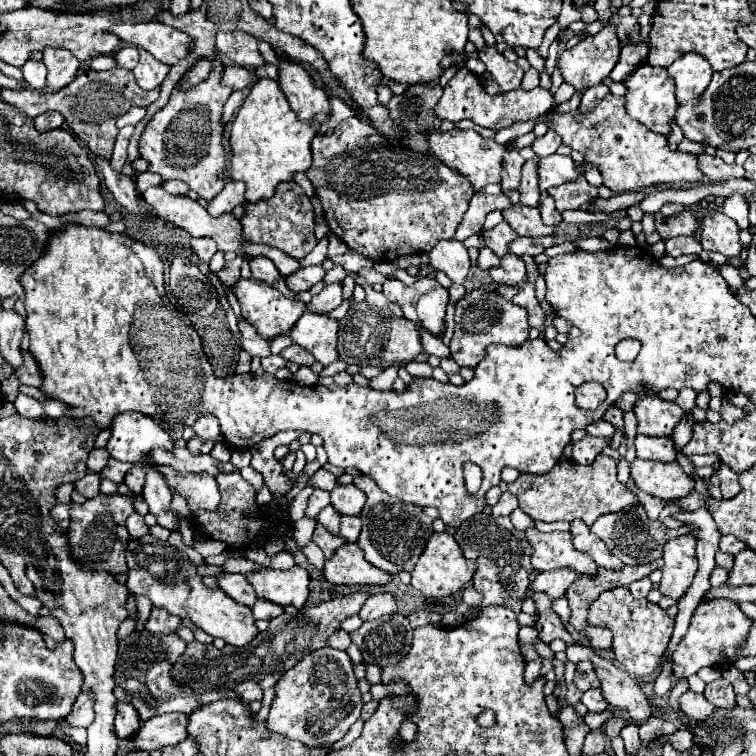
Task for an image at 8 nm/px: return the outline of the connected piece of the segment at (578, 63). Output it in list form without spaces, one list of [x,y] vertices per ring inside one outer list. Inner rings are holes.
[[[604,27],[594,37],[564,49],[558,59],[558,69],[566,83],[570,83],[578,93],[584,93],[608,79],[608,69],[614,69],[618,55],[620,41],[614,29]]]

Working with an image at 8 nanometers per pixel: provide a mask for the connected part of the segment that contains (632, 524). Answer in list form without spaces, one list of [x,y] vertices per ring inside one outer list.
[[[642,505],[636,509],[626,509],[624,513],[604,515],[590,527],[590,531],[594,535],[598,535],[606,543],[606,547],[612,551],[612,555],[620,557],[620,561],[624,561],[626,565],[652,563],[652,561],[662,557],[662,545],[666,541],[680,535],[693,535],[687,526],[681,526],[679,529],[668,529],[660,521],[650,521]]]

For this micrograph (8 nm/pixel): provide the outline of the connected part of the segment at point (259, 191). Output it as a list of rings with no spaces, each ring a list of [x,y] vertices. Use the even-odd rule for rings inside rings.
[[[260,79],[240,105],[230,131],[230,147],[236,157],[230,157],[230,175],[234,181],[246,183],[246,201],[256,203],[268,199],[274,195],[274,187],[280,181],[290,181],[294,173],[306,171],[312,163],[312,139],[318,135],[318,129],[320,123],[314,119],[296,119],[296,113],[290,109],[278,81]]]

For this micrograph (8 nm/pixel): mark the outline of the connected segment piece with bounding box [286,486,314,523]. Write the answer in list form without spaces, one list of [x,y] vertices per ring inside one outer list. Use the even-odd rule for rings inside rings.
[[[312,486],[305,487],[297,496],[289,503],[287,513],[288,519],[294,523],[305,516],[308,498],[313,493]]]

